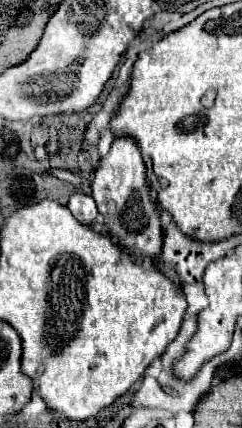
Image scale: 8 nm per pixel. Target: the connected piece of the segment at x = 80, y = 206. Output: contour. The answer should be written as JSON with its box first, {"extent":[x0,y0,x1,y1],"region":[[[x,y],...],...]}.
{"extent":[68,193,98,225],"region":[[[74,193],[70,197],[70,203],[68,203],[68,209],[72,211],[72,215],[84,223],[84,225],[90,225],[96,215],[98,215],[98,209],[96,209],[96,203],[90,195],[84,195],[84,193]]]}

